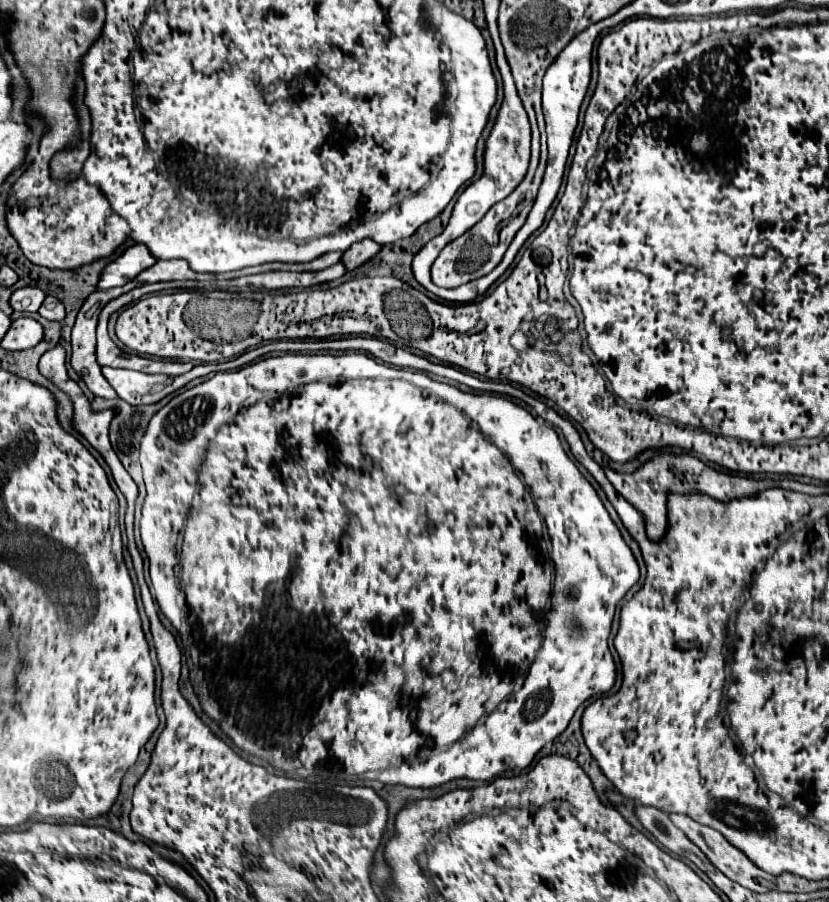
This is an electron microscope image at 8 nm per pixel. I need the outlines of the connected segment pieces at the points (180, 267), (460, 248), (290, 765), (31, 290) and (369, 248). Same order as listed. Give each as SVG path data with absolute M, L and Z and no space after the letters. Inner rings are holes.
M174 259L174 261L158 261L156 265L148 267L142 271L134 281L132 287L144 285L144 283L158 283L158 281L210 281L210 279L220 279L220 277L210 277L208 273L194 273L186 261Z
M508 197L500 203L496 203L482 221L478 221L470 231L466 231L456 241L448 243L438 259L432 265L432 283L438 287L454 289L464 283L470 283L474 279L480 279L488 275L504 257L510 241L514 239L516 231L524 225L528 211L532 209L534 201L508 201Z
M285 353L282 354L282 357L268 357L268 359L262 359L258 363L246 365L240 371L216 373L212 379L208 379L208 381L204 381L204 383L200 383L192 389L186 389L186 391L178 393L176 397L172 397L172 401L166 403L150 419L148 429L142 437L140 457L142 457L143 479L146 483L146 491L148 491L142 506L140 531L142 531L144 551L150 559L152 589L154 589L156 601L160 605L160 611L168 617L168 621L180 633L180 639L182 639L182 645L184 645L184 659L186 659L186 665L190 669L190 683L192 683L192 687L194 687L194 691L200 699L200 705L204 703L202 709L206 711L206 715L220 725L220 729L234 741L234 745L238 749L248 751L250 755L256 755L264 761L268 761L272 767L276 767L284 773L290 773L290 775L296 773L296 775L302 775L302 777L318 775L318 777L324 777L324 779L342 779L342 781L378 779L382 783L390 783L390 785L398 783L398 785L405 785L406 787L436 787L442 785L442 783L448 783L452 779L462 779L462 777L464 779L476 779L476 781L478 779L488 781L488 779L494 779L496 775L502 775L506 769L514 769L514 767L516 769L526 769L532 763L534 755L546 743L554 741L568 727L574 711L586 699L590 699L596 693L606 693L614 685L616 667L614 667L614 659L612 659L610 649L608 649L608 637L610 637L610 627L612 627L612 619L614 619L614 613L616 613L616 605L624 599L628 589L632 585L636 585L638 579L640 579L638 563L636 563L630 547L624 543L618 527L610 519L608 511L604 509L598 493L594 491L590 481L578 471L578 467L570 461L566 451L562 449L562 443L560 443L558 435L554 433L554 429L548 427L548 425L540 425L526 409L518 407L516 403L512 403L504 397L486 395L486 393L484 395L464 393L464 391L460 391L452 385L438 383L438 381L430 379L425 372L378 363L378 361L374 361L372 357L368 357L364 353L344 353L344 355ZM184 523L186 523L184 543L182 543L182 551L180 551L180 557L178 557L176 541L178 541L178 535L180 535ZM542 525L546 525L548 541L542 539ZM546 555L550 555L550 559L554 563L554 573L550 577L542 575L544 573L544 565L542 565L544 561L538 559L538 557L546 557ZM182 589L184 589L184 595L186 595L186 607L182 605L182 597L180 597Z
M20 287L12 293L10 297L10 307L14 311L26 311L26 313L32 313L32 311L38 311L42 301L46 299L46 293L40 289L40 287Z
M364 239L362 243L354 243L342 257L342 263L348 271L354 271L358 267L362 267L368 259L372 259L376 253L380 251L380 245L370 241L370 239Z

